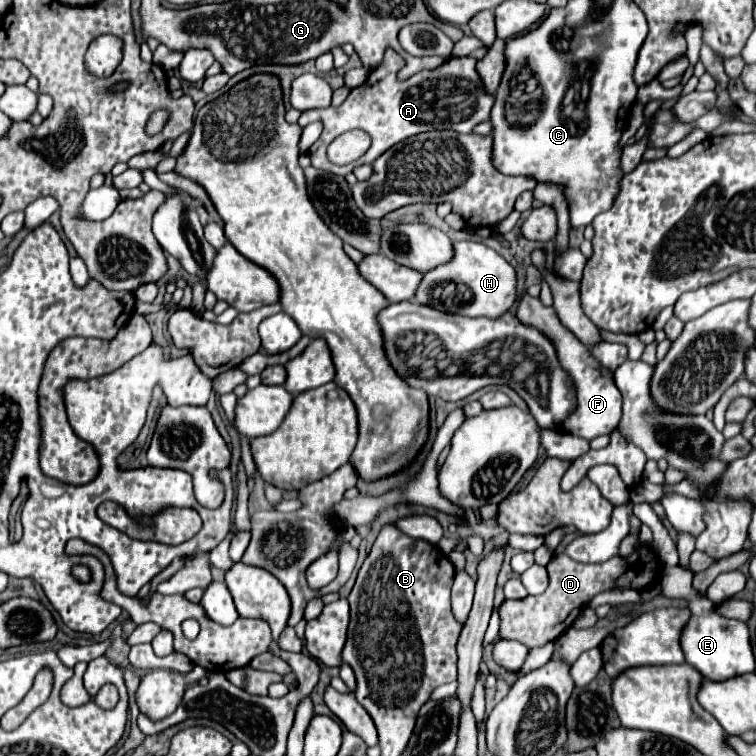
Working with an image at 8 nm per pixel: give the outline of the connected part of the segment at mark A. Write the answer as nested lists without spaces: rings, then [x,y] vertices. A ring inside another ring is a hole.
[[[385,50],[385,60],[379,68],[375,68],[365,84],[351,90],[347,100],[341,106],[325,108],[325,110],[307,110],[299,118],[299,126],[307,126],[311,122],[323,124],[323,134],[309,148],[309,156],[315,168],[331,172],[335,176],[347,176],[355,166],[375,162],[385,150],[393,144],[403,142],[409,136],[429,132],[429,130],[453,130],[461,134],[473,132],[473,128],[491,118],[491,108],[495,102],[495,94],[485,90],[483,80],[475,70],[477,60],[473,56],[449,58],[441,66],[433,70],[423,70],[411,76],[405,82],[397,80],[397,74],[405,65],[404,59],[393,50]],[[347,130],[365,130],[371,136],[371,148],[353,164],[335,166],[327,160],[327,146]]]

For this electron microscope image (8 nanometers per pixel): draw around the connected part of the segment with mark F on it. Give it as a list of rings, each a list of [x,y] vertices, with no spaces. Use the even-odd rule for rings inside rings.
[[[525,294],[519,302],[517,318],[527,326],[537,328],[543,336],[547,336],[553,342],[561,368],[569,374],[569,378],[575,384],[577,408],[561,422],[561,426],[559,426],[561,432],[581,436],[585,440],[593,440],[601,434],[611,434],[621,418],[621,392],[617,390],[613,378],[609,378],[609,374],[605,374],[605,370],[601,370],[601,366],[597,366],[597,362],[593,362],[593,358],[589,358],[589,352],[579,342],[579,338],[569,328],[565,328],[561,324],[561,320],[557,318],[555,310],[545,308],[539,298],[531,298],[529,294]]]

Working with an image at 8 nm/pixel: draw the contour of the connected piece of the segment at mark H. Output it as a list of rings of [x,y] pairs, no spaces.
[[[455,242],[453,262],[437,266],[423,276],[423,282],[415,294],[415,302],[469,318],[499,318],[517,304],[517,274],[503,256],[483,242]]]

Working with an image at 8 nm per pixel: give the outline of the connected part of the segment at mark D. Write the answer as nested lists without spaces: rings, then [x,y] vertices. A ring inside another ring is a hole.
[[[639,546],[627,558],[617,560],[617,556],[613,556],[611,560],[601,564],[581,564],[565,554],[555,554],[547,564],[547,572],[549,572],[549,586],[543,594],[527,596],[523,600],[503,600],[503,604],[499,606],[499,618],[501,618],[499,638],[519,640],[529,648],[545,646],[555,638],[559,638],[561,632],[573,624],[575,614],[579,614],[579,610],[583,610],[593,600],[593,596],[615,588],[631,588],[641,592],[657,582],[661,568],[651,548]]]

